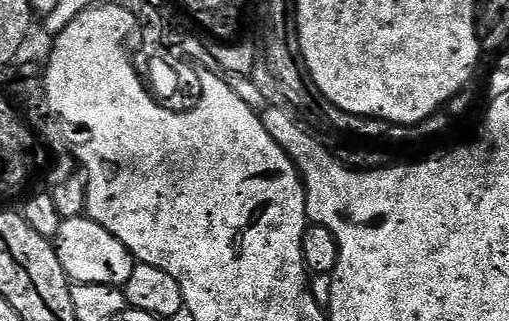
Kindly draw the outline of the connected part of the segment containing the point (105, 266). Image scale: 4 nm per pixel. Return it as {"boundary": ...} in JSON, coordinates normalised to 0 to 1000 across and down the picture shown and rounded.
{"boundary":[[[171,676],[128,679],[110,729],[106,766],[114,813],[122,813],[122,838],[141,882],[242,897],[244,882],[255,875],[255,850],[263,850],[269,826],[257,782],[248,776],[248,763],[240,763],[240,751],[232,751],[232,738],[224,738],[206,707]]]}

